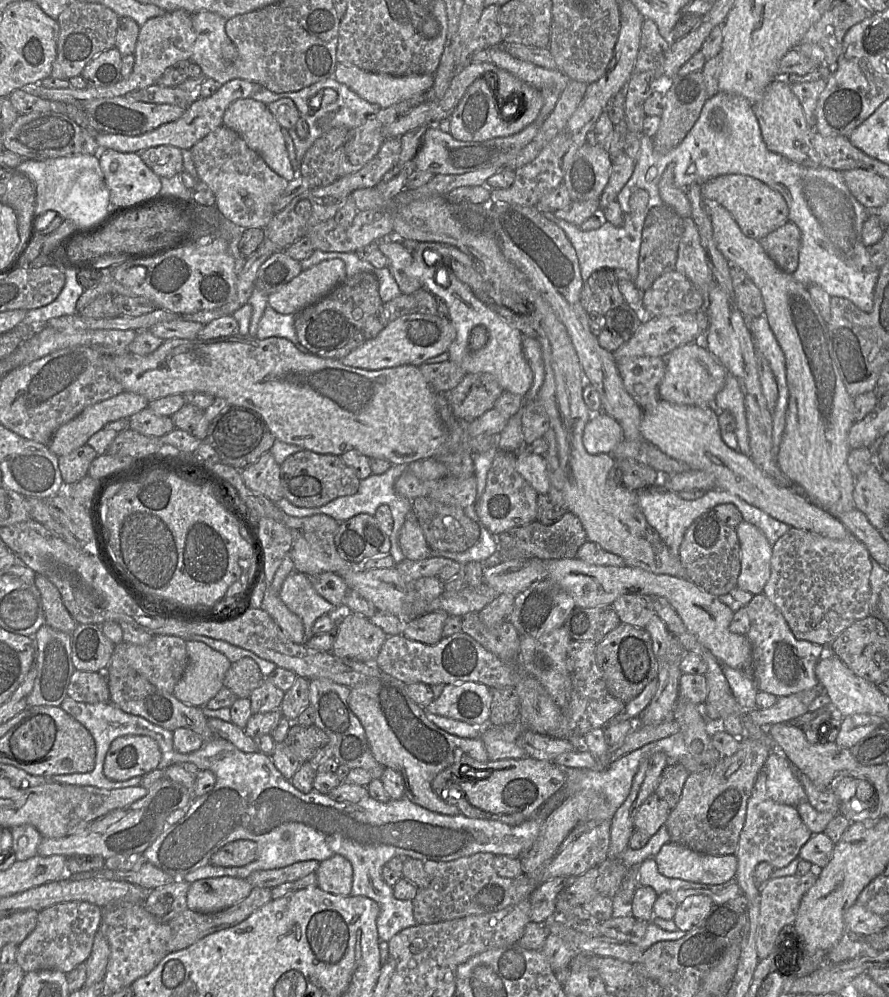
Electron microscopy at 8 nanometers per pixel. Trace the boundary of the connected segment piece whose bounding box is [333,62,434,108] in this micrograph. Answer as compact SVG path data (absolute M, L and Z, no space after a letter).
M337 62L333 78L366 101L387 108L398 102L426 93L434 84L432 74L392 76L364 71Z

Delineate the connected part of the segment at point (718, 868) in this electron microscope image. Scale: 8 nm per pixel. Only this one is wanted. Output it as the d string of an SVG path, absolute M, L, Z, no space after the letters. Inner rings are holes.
M671 841L661 847L656 864L658 871L666 877L708 885L729 881L737 870L736 855L702 854Z

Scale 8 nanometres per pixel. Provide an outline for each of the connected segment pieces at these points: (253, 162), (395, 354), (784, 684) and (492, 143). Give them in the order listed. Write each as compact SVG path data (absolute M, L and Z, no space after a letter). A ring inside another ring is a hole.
M221 126L191 149L200 181L206 183L216 198L216 207L224 217L243 229L264 229L274 214L274 203L289 181L275 173L233 130Z
M411 313L403 315L388 325L373 339L366 340L340 360L344 365L365 370L380 370L402 365L419 367L432 357L448 351L455 339L456 331L449 319L438 315Z
M764 594L754 595L746 608L750 619L746 637L752 648L752 678L757 689L785 697L818 685L815 667L829 647L798 639L782 612Z
M534 122L519 133L480 142L457 140L450 133L442 132L436 125L430 125L413 159L412 167L433 174L459 175L493 166L501 166L514 158L534 139L541 124L542 122Z

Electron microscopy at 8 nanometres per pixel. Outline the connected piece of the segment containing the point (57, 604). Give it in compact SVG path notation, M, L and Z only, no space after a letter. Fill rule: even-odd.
M37 573L35 584L40 592L45 623L52 628L72 634L77 622L65 607L57 587L44 575Z

